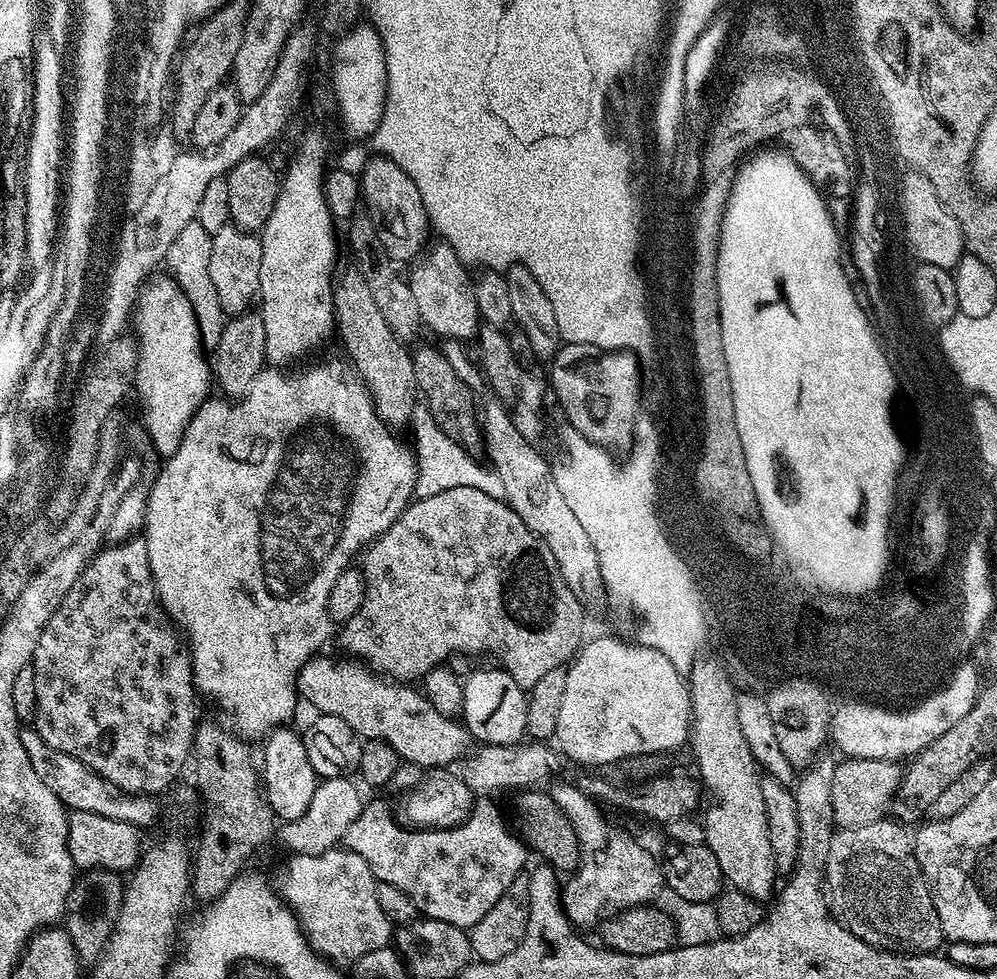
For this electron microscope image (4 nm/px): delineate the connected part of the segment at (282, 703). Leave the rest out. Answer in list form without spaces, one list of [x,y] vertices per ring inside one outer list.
[[[343,359],[332,360],[329,364],[316,364],[313,368],[308,368],[305,372],[296,372],[291,376],[291,371],[281,370],[276,366],[265,367],[263,372],[258,374],[258,378],[254,378],[254,382],[250,386],[250,390],[246,395],[239,397],[235,402],[228,398],[208,398],[200,409],[194,414],[192,421],[185,428],[184,437],[181,440],[181,445],[173,456],[167,457],[163,461],[164,469],[156,476],[156,481],[152,484],[152,489],[147,489],[146,492],[146,507],[144,510],[144,526],[142,529],[142,539],[146,542],[146,550],[148,551],[148,561],[150,562],[150,570],[152,571],[152,585],[156,588],[156,596],[160,600],[160,606],[163,615],[177,629],[188,635],[188,644],[186,643],[186,651],[188,659],[192,661],[192,682],[201,697],[209,696],[226,715],[229,716],[231,727],[235,729],[239,735],[245,738],[253,738],[252,736],[260,736],[259,738],[267,737],[268,733],[289,723],[288,719],[296,712],[296,700],[298,701],[298,693],[296,690],[296,677],[299,676],[302,666],[313,656],[321,651],[320,648],[328,640],[328,635],[334,632],[332,619],[328,617],[328,599],[330,598],[330,590],[334,590],[334,582],[338,582],[338,578],[348,569],[353,563],[352,556],[359,557],[361,553],[367,549],[368,545],[376,540],[385,532],[392,523],[404,512],[410,501],[413,499],[416,490],[417,478],[417,458],[414,455],[413,449],[407,444],[404,445],[399,440],[397,433],[385,424],[384,419],[376,413],[376,407],[372,404],[372,395],[368,393],[368,389],[364,387],[359,376],[353,374],[346,367]]]

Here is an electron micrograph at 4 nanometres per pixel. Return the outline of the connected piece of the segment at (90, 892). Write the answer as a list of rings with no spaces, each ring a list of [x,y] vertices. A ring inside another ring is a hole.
[[[104,868],[85,871],[73,883],[62,917],[62,927],[71,938],[72,945],[76,947],[77,957],[92,962],[103,953],[116,928],[116,919],[123,900],[124,884],[121,877],[115,872],[107,872]]]

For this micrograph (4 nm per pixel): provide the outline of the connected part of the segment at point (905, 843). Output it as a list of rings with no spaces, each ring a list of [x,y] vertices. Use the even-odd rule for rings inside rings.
[[[883,818],[874,822],[873,825],[860,826],[858,829],[841,828],[833,831],[832,841],[830,842],[830,854],[828,855],[828,866],[826,869],[826,892],[830,897],[830,908],[845,928],[849,928],[854,935],[862,938],[862,942],[866,942],[875,948],[881,948],[883,952],[895,952],[897,954],[932,954],[939,949],[936,948],[939,944],[943,945],[945,943],[944,931],[940,929],[936,907],[932,901],[932,891],[928,889],[928,882],[922,874],[920,863],[916,860],[913,841],[910,839],[910,836],[907,836],[907,834],[899,828],[901,825],[897,823],[895,819],[893,819],[894,821],[890,819],[891,818]]]

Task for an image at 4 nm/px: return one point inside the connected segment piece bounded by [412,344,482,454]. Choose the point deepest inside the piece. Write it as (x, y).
(450, 402)

